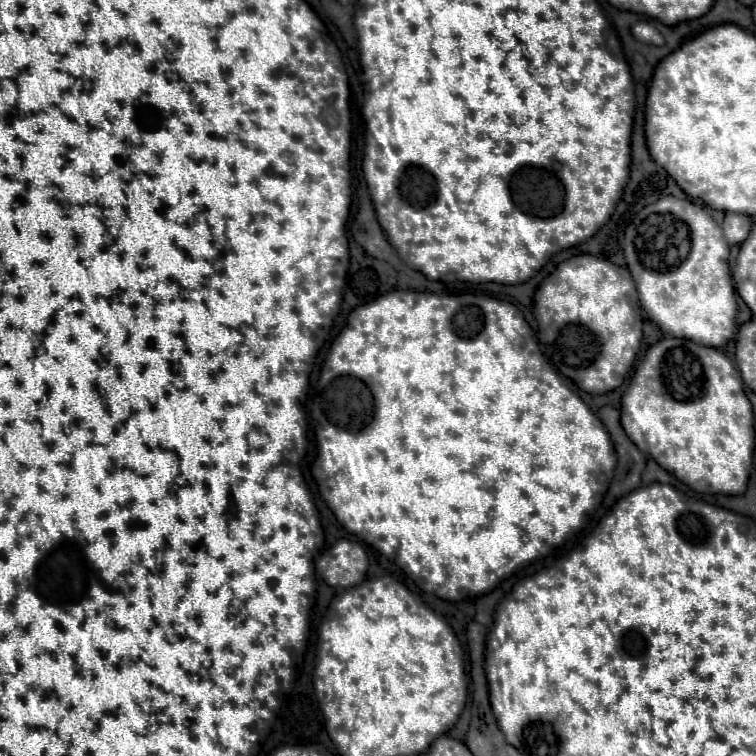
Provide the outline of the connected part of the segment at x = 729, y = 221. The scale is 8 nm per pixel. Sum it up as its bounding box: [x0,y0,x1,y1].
[722,213,752,245]

